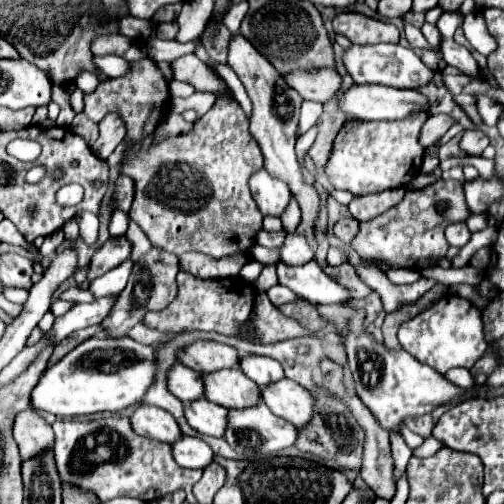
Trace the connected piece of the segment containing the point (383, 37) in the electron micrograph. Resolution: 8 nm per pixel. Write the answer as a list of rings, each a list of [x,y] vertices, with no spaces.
[[[338,13],[332,25],[334,25],[334,33],[348,37],[356,45],[398,43],[396,25],[376,21],[360,13]]]

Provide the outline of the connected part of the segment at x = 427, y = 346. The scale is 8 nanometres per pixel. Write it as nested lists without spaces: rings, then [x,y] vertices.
[[[456,295],[442,297],[442,301],[434,303],[412,321],[404,323],[398,331],[398,341],[402,349],[408,351],[414,359],[434,367],[440,373],[446,373],[452,367],[472,367],[488,347],[482,333],[480,311],[466,307],[466,303],[462,303],[462,297]]]

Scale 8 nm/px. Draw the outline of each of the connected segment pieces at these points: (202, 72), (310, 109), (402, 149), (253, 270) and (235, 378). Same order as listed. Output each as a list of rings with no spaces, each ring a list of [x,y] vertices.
[[[194,53],[172,61],[172,71],[174,71],[174,79],[188,81],[198,91],[214,91],[220,95],[226,89],[224,81],[216,73],[212,73],[206,67],[206,63],[202,63]]]
[[[304,101],[302,103],[302,115],[300,115],[300,135],[304,135],[322,115],[324,111],[324,105],[322,103],[310,103],[310,101]]]
[[[414,115],[402,121],[348,121],[334,139],[326,175],[336,189],[346,189],[356,195],[380,193],[386,189],[410,183],[422,171],[424,147],[418,143],[418,133],[426,115]]]
[[[248,261],[248,263],[242,267],[240,277],[242,277],[244,281],[252,283],[252,281],[262,273],[262,269],[264,269],[264,263],[260,263],[260,261]]]
[[[240,369],[202,375],[206,383],[206,399],[226,409],[250,409],[262,403],[260,387]]]

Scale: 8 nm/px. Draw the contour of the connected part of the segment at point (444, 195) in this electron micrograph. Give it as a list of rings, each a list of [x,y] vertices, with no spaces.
[[[440,179],[424,189],[406,189],[404,199],[388,209],[384,215],[360,223],[360,231],[352,241],[352,249],[362,261],[374,259],[386,261],[392,269],[426,269],[438,265],[438,259],[446,257],[448,243],[444,229],[450,223],[460,223],[470,217],[470,209],[464,199],[462,183],[456,179]]]

